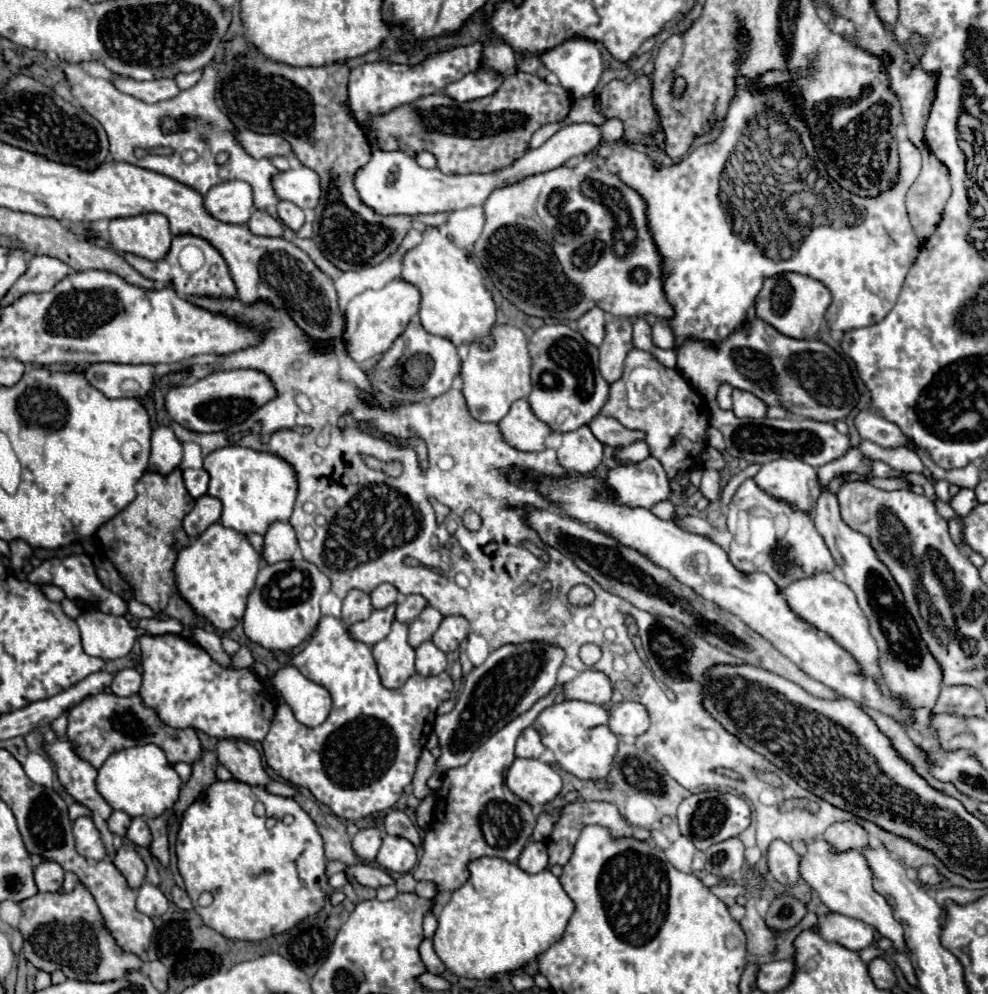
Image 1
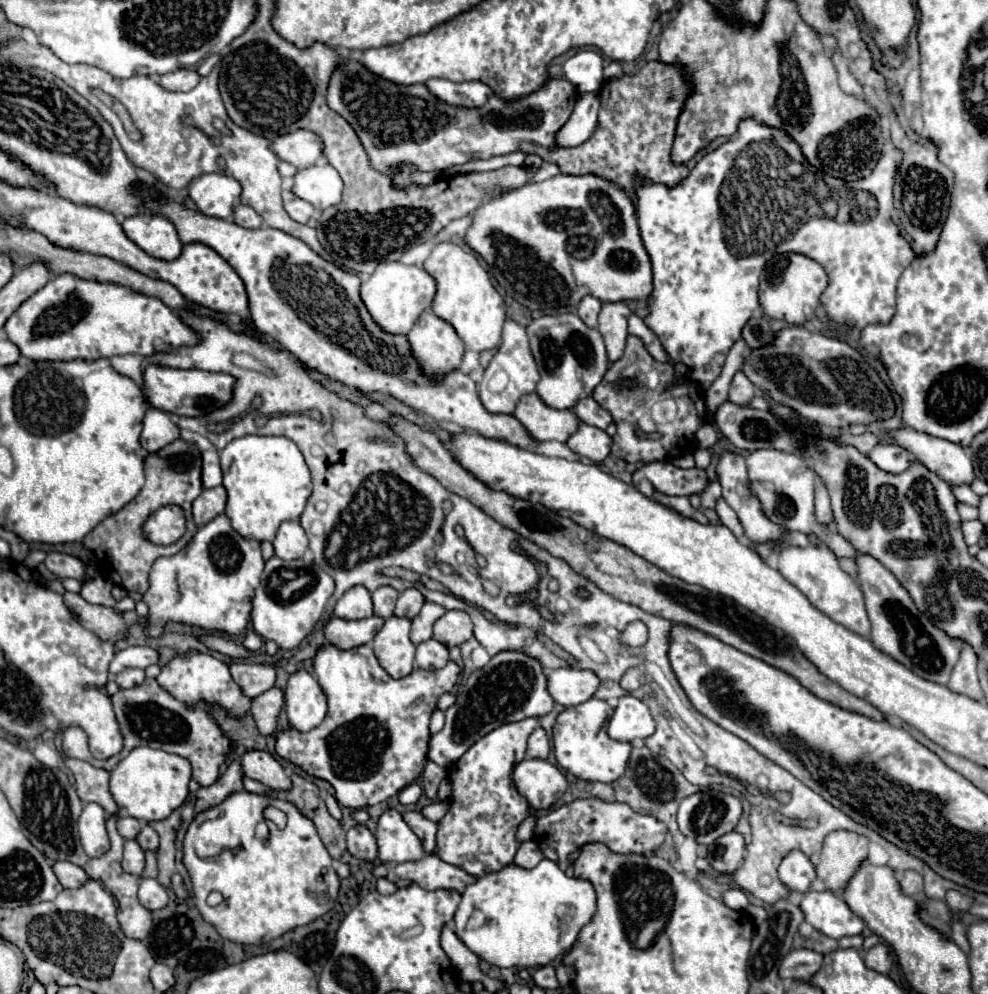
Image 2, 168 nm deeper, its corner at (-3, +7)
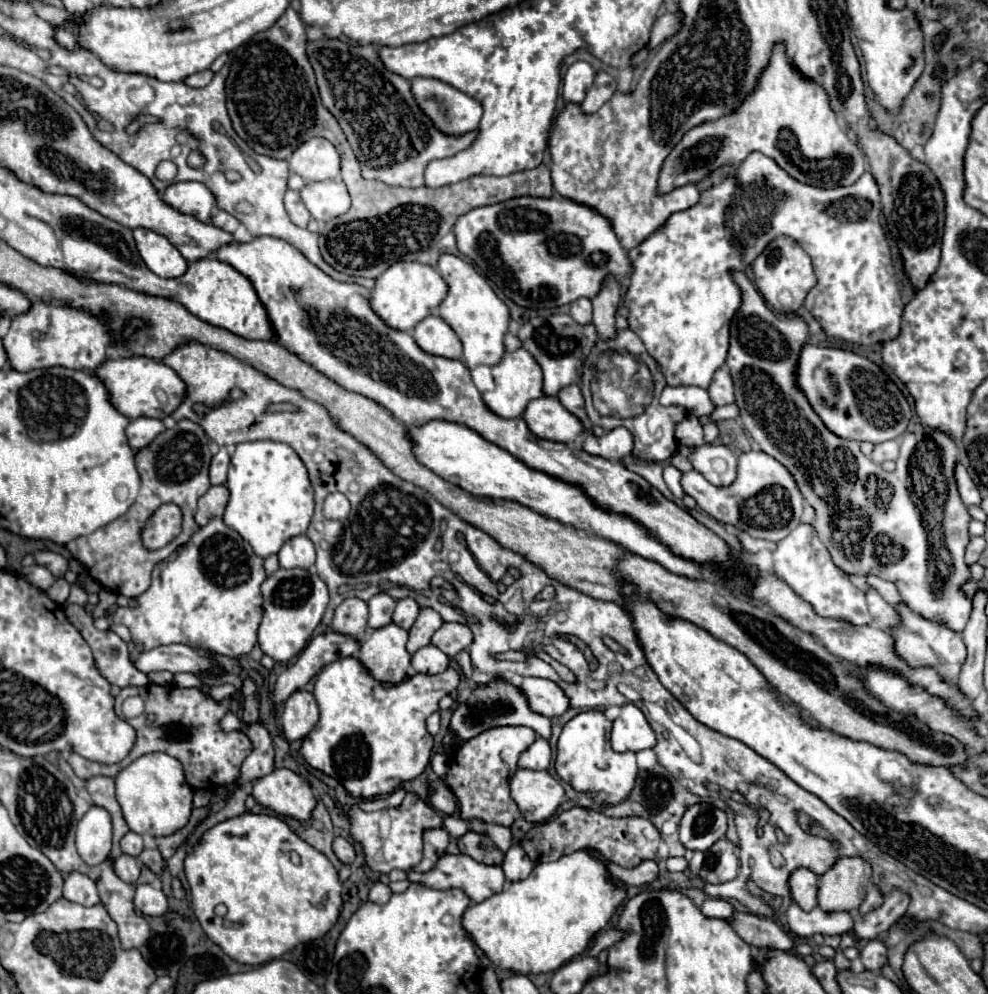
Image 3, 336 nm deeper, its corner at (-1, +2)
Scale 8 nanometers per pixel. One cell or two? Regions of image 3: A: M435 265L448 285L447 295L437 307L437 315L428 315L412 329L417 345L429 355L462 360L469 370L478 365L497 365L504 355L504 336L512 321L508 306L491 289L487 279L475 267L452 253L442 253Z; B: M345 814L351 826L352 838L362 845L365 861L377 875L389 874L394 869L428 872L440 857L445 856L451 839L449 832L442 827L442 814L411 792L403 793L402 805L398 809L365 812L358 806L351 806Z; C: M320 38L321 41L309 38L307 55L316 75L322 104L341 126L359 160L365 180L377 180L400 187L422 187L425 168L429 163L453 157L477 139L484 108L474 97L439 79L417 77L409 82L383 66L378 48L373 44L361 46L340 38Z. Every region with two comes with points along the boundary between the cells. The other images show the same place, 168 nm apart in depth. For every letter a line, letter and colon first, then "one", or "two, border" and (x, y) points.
A: two, border (436, 315), (460, 340), (462, 344), (461, 358)
B: two, border (441, 826), (427, 827), (421, 833), (423, 851), (420, 860), (414, 868)
C: two, border (411, 82), (410, 90), (414, 101), (443, 132), (459, 135), (469, 130), (477, 130)

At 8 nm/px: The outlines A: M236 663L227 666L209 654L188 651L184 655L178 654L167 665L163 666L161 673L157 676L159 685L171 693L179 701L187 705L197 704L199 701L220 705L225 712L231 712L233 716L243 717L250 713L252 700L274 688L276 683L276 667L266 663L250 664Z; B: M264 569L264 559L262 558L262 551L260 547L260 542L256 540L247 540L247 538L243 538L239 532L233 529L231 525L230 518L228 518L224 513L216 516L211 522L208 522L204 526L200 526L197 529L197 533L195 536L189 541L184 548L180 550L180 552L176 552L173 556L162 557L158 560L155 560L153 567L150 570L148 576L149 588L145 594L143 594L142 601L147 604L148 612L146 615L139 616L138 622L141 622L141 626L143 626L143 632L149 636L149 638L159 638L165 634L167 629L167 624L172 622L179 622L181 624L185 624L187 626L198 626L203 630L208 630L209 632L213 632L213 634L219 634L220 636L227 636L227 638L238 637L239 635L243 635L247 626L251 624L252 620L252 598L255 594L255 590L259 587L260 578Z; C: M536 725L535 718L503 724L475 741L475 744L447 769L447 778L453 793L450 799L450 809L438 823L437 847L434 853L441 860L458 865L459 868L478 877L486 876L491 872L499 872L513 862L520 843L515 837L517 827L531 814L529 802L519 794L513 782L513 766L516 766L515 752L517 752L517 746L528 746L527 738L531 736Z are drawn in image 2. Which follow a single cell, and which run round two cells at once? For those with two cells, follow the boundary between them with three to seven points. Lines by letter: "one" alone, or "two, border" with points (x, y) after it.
A: two, border (230, 667), (230, 676), (240, 691), (251, 700)
B: one
C: one

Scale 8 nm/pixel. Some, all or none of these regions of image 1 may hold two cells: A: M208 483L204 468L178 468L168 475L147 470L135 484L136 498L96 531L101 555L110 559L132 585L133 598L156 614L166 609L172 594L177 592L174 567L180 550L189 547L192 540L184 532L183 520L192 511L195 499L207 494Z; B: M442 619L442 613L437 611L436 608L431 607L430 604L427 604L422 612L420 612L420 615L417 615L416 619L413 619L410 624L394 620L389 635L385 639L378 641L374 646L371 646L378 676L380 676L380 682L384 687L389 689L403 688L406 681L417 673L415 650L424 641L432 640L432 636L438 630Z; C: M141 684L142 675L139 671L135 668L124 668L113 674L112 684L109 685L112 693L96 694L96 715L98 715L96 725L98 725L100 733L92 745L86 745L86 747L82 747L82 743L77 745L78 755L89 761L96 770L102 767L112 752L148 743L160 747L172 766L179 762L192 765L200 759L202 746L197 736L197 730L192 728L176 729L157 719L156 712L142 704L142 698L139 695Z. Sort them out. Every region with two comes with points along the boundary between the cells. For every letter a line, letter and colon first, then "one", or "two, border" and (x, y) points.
A: two, border (181, 470), (183, 485), (194, 499)
B: two, border (408, 624), (407, 642), (414, 650)
C: two, border (112, 693), (119, 696), (138, 694)

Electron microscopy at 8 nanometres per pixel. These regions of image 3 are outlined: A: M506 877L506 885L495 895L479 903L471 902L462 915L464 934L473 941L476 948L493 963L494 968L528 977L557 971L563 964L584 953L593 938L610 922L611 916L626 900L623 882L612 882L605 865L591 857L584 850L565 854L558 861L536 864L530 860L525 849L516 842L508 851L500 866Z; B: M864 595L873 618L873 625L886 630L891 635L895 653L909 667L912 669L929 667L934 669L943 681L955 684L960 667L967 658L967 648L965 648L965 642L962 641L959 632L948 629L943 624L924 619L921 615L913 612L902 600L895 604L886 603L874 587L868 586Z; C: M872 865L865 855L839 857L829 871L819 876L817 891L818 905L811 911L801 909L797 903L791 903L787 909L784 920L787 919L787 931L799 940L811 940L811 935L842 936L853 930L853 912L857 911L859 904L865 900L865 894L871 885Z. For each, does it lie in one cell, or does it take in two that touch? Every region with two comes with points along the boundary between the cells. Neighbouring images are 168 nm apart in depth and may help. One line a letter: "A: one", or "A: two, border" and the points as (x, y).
A: two, border (536, 864), (524, 878), (506, 882)
B: two, border (892, 604), (891, 606), (895, 610), (898, 620), (886, 630)
C: two, border (818, 903), (824, 910), (846, 910), (852, 912)

